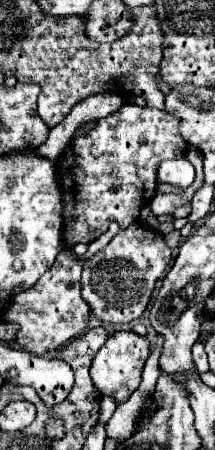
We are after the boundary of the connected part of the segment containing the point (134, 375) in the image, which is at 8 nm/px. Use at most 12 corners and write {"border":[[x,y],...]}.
{"border":[[113,333],[91,363],[101,395],[123,403],[141,383],[151,343]]}

